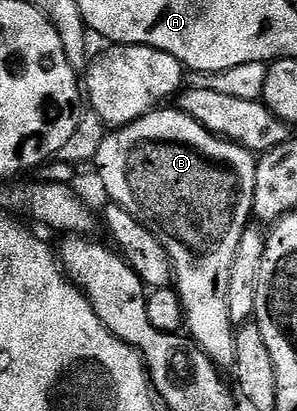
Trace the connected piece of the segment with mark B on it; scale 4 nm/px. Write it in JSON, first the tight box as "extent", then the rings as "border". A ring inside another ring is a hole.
{"extent":[95,109,256,369],"border":[[[154,109],[140,119],[132,121],[123,127],[112,130],[111,135],[107,135],[99,143],[99,148],[95,151],[95,167],[99,170],[99,179],[103,182],[103,187],[107,190],[107,199],[113,203],[119,203],[133,217],[137,217],[139,223],[144,223],[147,228],[161,241],[165,253],[171,262],[173,272],[173,286],[176,293],[181,297],[185,318],[185,331],[190,338],[194,339],[197,346],[208,357],[215,362],[215,366],[220,369],[231,369],[235,366],[235,331],[231,325],[229,317],[229,273],[233,273],[233,257],[237,257],[237,245],[241,245],[241,237],[245,229],[252,222],[255,210],[255,165],[256,156],[243,148],[239,143],[231,143],[227,139],[222,139],[209,129],[202,127],[193,117],[189,117],[178,109],[172,111],[161,111]]]}

